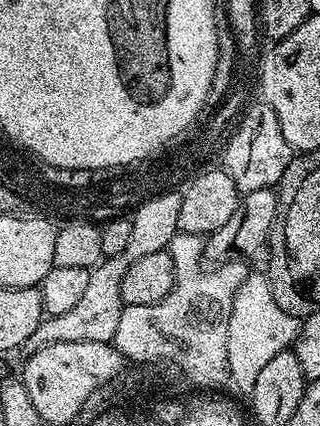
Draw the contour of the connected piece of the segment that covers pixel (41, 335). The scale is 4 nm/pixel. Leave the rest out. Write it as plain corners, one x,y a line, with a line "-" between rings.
165,192
161,196
151,197
138,208
134,208
131,213
132,235
124,251
104,257
101,263
92,269
87,282
87,291
83,293
83,298
79,298
78,304
71,306
71,310
42,319
35,334
31,334
27,345
28,351
37,352
44,344
55,342
110,343
119,326
119,314
123,314
127,306
123,302
123,274
127,274
131,262
139,262
139,258
144,258
146,254
164,252
168,249
171,238
179,231
177,227
179,206
177,196
173,192

